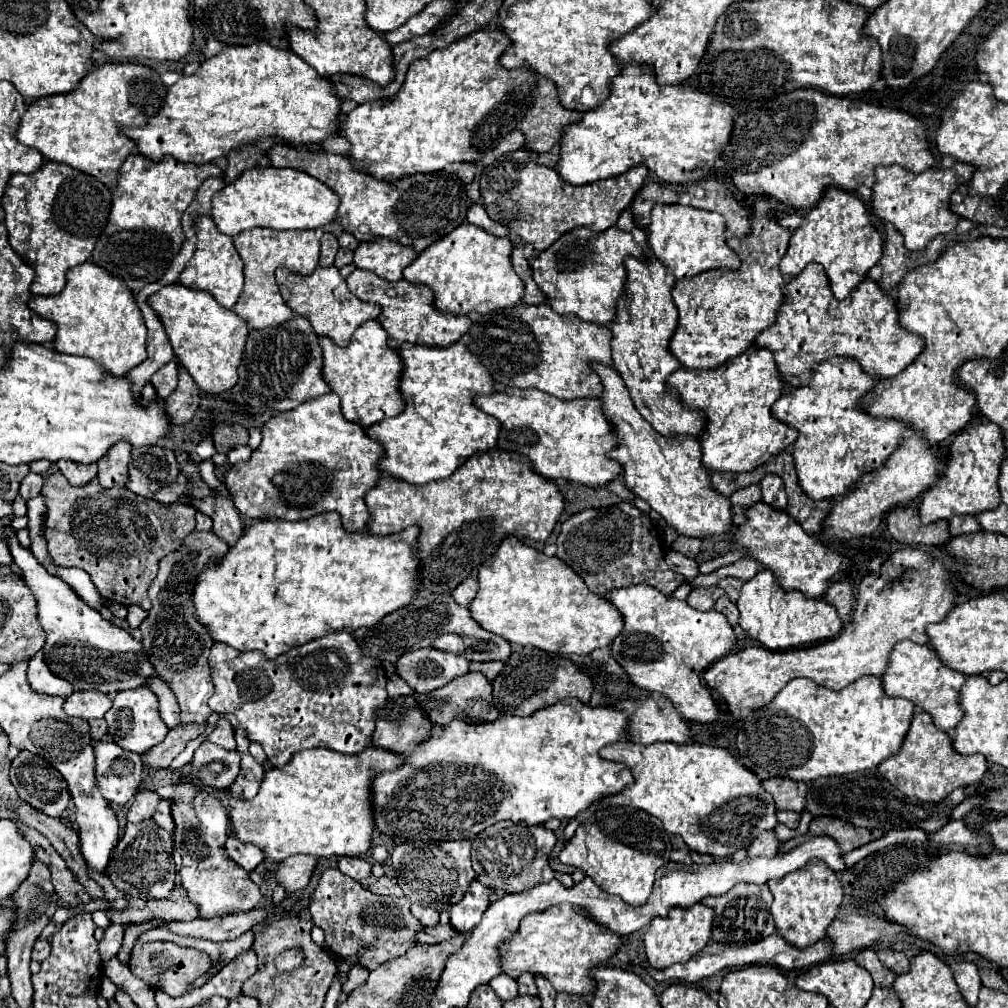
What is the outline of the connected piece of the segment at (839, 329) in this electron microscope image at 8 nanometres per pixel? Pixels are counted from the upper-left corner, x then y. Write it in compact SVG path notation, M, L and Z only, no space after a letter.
M809 263L797 277L793 277L791 283L787 283L785 305L781 307L781 313L777 313L777 321L771 327L767 327L761 335L757 335L755 347L773 349L775 361L781 369L781 379L787 385L801 387L801 385L809 383L809 379L813 377L813 371L819 363L823 363L831 357L837 357L837 355L857 359L861 363L861 367L875 377L893 377L917 359L917 355L925 349L925 339L913 335L907 329L901 329L897 301L893 297L889 297L877 281L865 277L845 301L837 301L835 295L831 293L825 269L819 263Z

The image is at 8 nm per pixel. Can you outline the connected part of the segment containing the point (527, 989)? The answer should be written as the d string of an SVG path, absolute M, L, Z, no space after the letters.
M523 973L517 977L517 985L519 985L519 993L521 995L537 995L537 985L531 973Z

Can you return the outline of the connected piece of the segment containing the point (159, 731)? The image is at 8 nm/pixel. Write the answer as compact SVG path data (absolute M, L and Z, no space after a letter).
M137 687L137 689L129 689L129 691L119 691L113 697L113 707L105 713L105 721L109 725L107 737L113 743L117 743L119 747L135 751L135 753L149 751L157 743L161 743L165 739L165 735L169 733L167 725L163 723L163 719L159 715L159 699L149 687Z

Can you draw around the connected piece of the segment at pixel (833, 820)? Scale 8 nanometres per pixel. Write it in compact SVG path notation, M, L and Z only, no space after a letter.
M815 817L809 825L809 831L803 837L799 837L799 841L805 841L813 835L833 837L837 841L841 853L849 853L871 841L869 829L857 829L855 825L849 825L849 821L841 821L837 817Z

